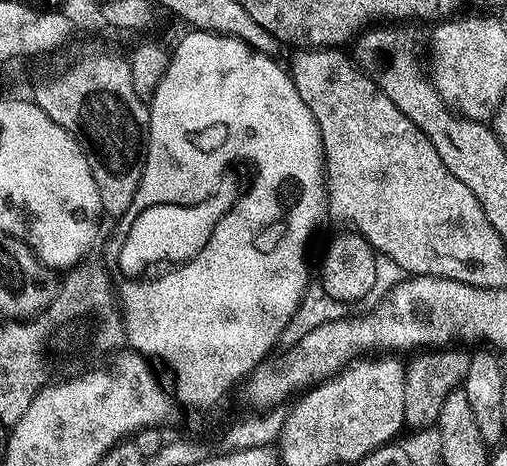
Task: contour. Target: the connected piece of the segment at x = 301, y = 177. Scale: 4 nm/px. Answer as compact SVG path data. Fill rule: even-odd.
M190 30L190 35L185 35L177 43L177 48L172 48L169 56L169 64L166 72L163 73L162 80L159 81L158 87L155 89L149 108L149 148L147 149L147 157L145 158L145 168L143 169L143 177L139 181L137 192L135 193L135 201L131 201L128 211L128 219L130 227L125 231L125 244L121 247L121 252L117 255L117 271L121 274L121 280L118 278L115 283L115 290L119 296L119 306L123 312L125 320L125 333L128 337L130 346L134 352L140 353L150 360L160 361L164 355L189 355L191 363L197 363L197 377L199 379L211 379L213 377L213 363L221 363L221 367L243 367L243 369L256 370L259 364L266 362L270 358L269 350L276 345L284 336L285 326L291 321L291 317L297 312L297 307L301 304L301 298L305 295L305 291L311 287L309 281L309 263L305 260L305 250L309 247L309 238L313 235L313 230L317 227L317 222L324 216L327 211L327 192L325 190L325 154L323 153L323 145L321 144L321 134L319 133L319 125L315 121L315 117L311 117L311 109L307 109L307 105L303 105L303 97L299 97L299 93L293 84L292 74L288 70L285 71L276 63L272 54L265 54L256 51L251 45L237 39L231 35L218 35L215 32ZM205 235L205 240L201 243L201 248L194 255L188 255L185 250L189 247L189 242L193 238L201 239ZM169 239L177 239L173 243L173 247L177 251L181 251L177 255L177 263L173 259L169 259Z

